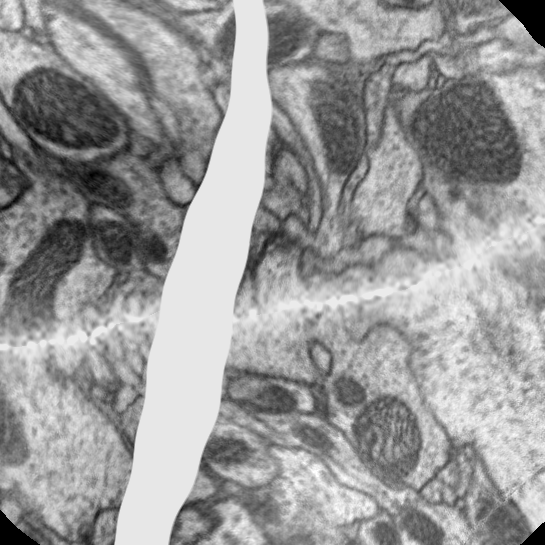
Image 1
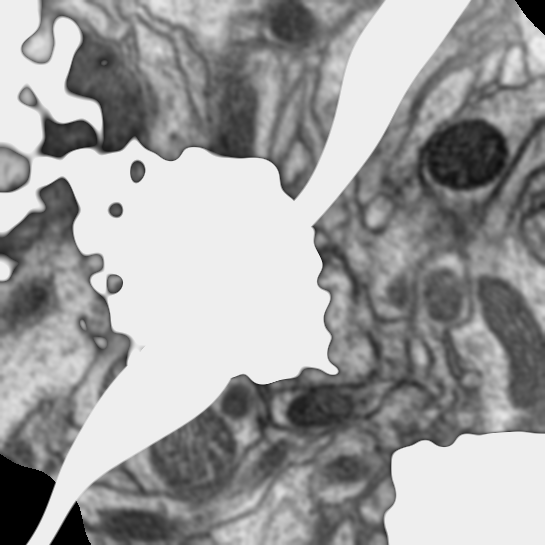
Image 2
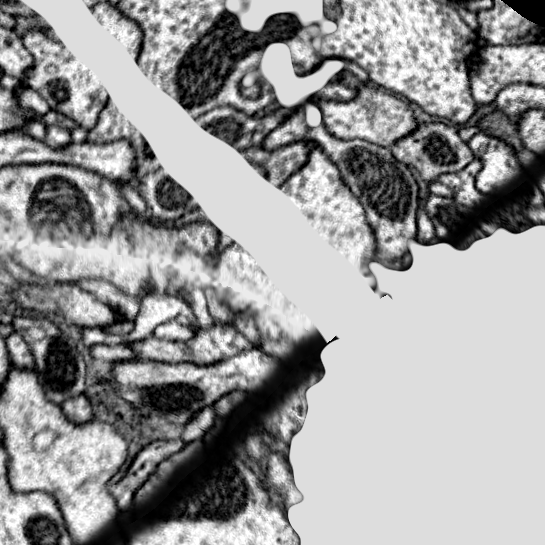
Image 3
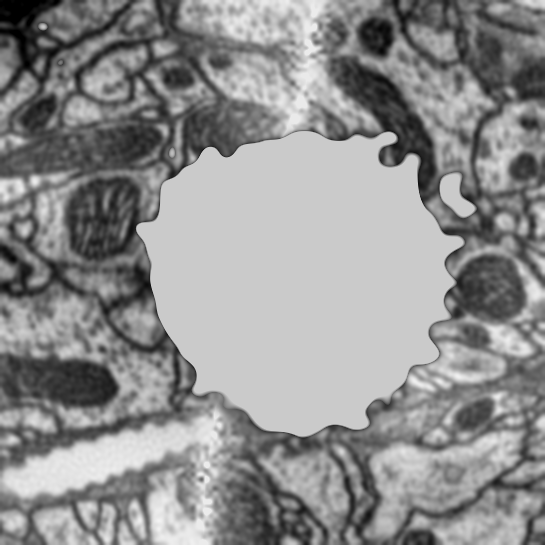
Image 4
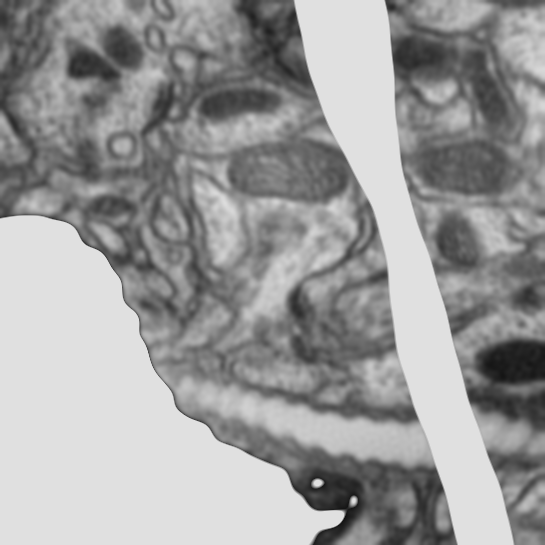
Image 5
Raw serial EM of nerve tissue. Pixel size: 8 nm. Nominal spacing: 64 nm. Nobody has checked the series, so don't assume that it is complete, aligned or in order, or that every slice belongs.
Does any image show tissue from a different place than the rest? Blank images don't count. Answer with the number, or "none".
none

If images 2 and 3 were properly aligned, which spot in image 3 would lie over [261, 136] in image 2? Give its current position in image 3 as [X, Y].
[173, 373]

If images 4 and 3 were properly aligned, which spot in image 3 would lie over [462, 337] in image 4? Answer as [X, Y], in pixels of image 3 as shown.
[96, 281]

